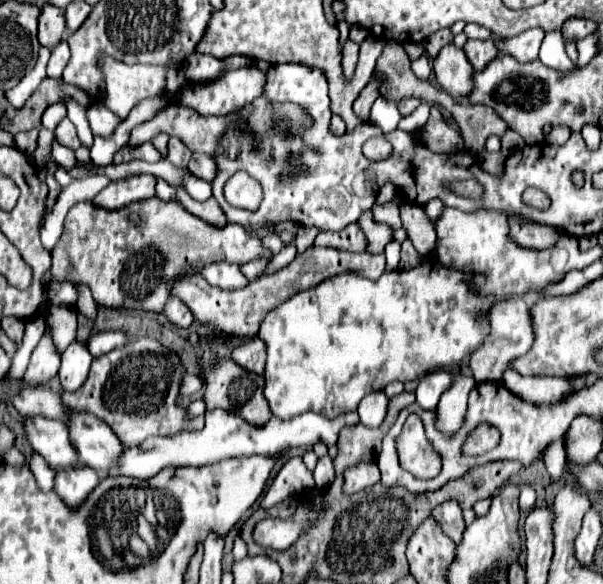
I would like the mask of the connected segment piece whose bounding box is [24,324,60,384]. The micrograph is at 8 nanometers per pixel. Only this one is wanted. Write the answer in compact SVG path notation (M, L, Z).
M46 324L46 332L40 340L40 344L36 346L36 350L32 352L28 370L24 374L24 382L28 384L42 384L46 380L50 380L52 376L56 376L60 370L60 352L56 350L52 336L50 336L50 324Z

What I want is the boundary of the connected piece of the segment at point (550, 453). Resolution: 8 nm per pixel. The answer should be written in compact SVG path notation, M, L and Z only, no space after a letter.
M558 440L558 442L550 442L546 448L544 448L544 454L542 454L542 460L546 464L546 470L548 474L552 476L552 480L558 480L564 472L564 464L566 464L566 456L564 456L564 444Z

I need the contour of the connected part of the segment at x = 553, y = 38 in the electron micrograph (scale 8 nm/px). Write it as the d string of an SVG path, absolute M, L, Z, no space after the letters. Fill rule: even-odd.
M562 30L546 32L546 36L542 40L542 46L540 46L538 60L542 60L542 64L546 64L548 68L558 68L558 70L564 70L564 72L576 68L576 64L564 52Z

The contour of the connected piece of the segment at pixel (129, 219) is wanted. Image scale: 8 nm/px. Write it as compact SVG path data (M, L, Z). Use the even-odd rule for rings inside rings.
M158 196L142 202L132 202L120 210L102 210L90 202L78 202L64 222L64 234L60 244L52 254L51 281L84 282L92 286L92 294L98 304L114 308L140 308L148 312L162 312L166 300L170 298L172 282L186 272L200 272L208 262L232 262L246 264L254 258L272 260L272 252L262 248L262 242L254 236L248 236L240 224L226 224L224 228L214 228L196 216L188 214L176 200L164 202ZM144 252L152 252L146 256Z

